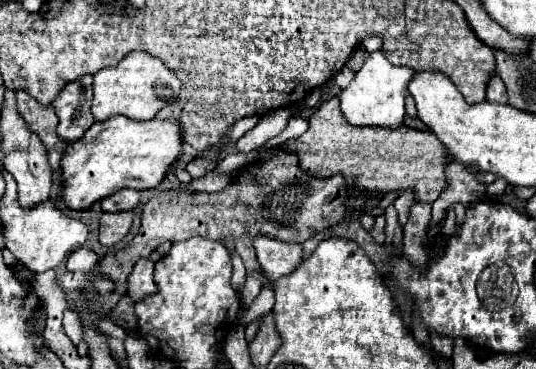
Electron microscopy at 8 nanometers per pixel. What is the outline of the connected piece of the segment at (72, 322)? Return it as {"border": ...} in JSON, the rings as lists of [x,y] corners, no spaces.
{"border":[[[65,309],[65,313],[63,313],[63,331],[73,341],[73,345],[79,345],[79,341],[81,341],[81,323],[79,323],[77,315],[71,309]]]}

